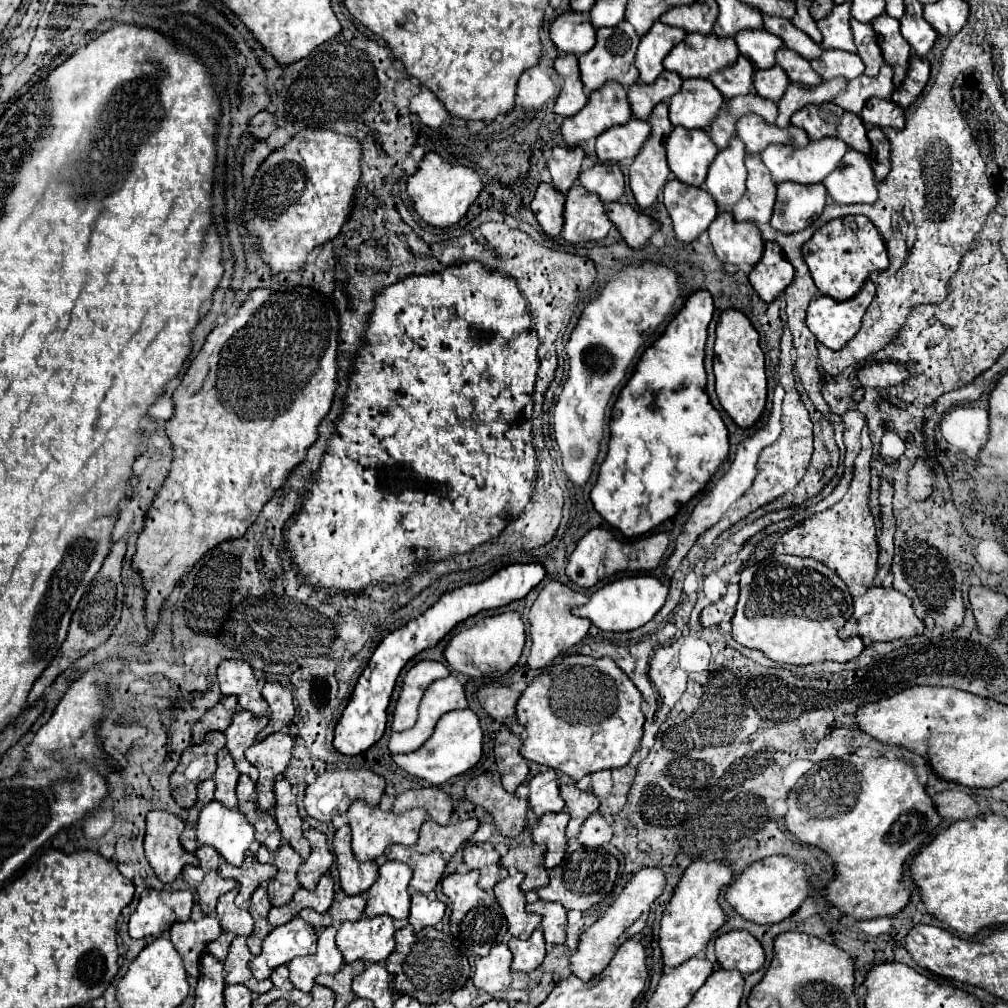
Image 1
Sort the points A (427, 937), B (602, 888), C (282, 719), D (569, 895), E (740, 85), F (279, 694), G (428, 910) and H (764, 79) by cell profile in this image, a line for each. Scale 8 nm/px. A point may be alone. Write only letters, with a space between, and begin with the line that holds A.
A
B D
C F
E
G
H

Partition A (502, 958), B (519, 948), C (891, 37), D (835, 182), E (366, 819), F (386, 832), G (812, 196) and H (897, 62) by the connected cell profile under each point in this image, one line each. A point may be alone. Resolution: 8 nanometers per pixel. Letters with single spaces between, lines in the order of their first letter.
A
B
C H
D
E F
G

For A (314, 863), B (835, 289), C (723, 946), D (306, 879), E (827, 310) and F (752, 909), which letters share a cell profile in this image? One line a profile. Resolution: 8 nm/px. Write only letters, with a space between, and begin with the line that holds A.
A D
B
C
E
F

